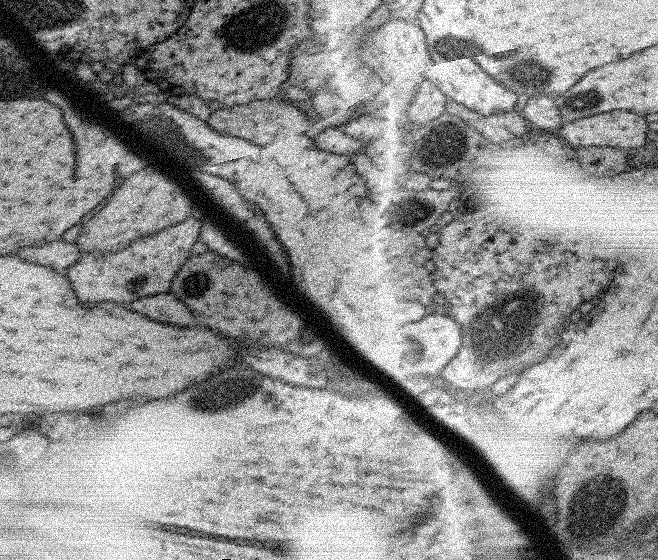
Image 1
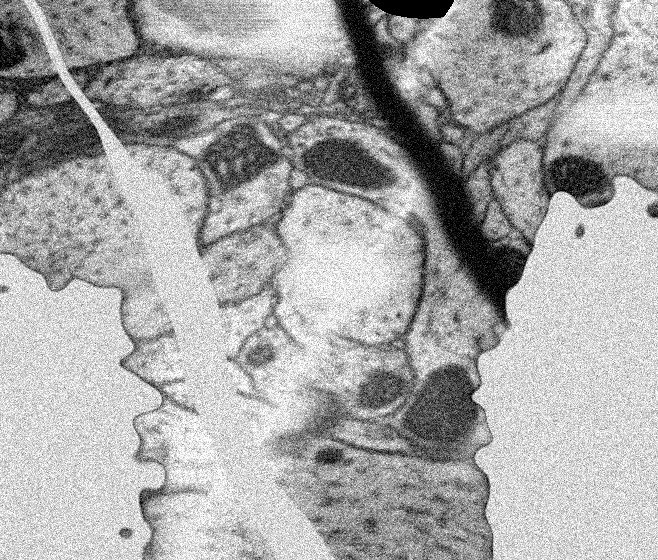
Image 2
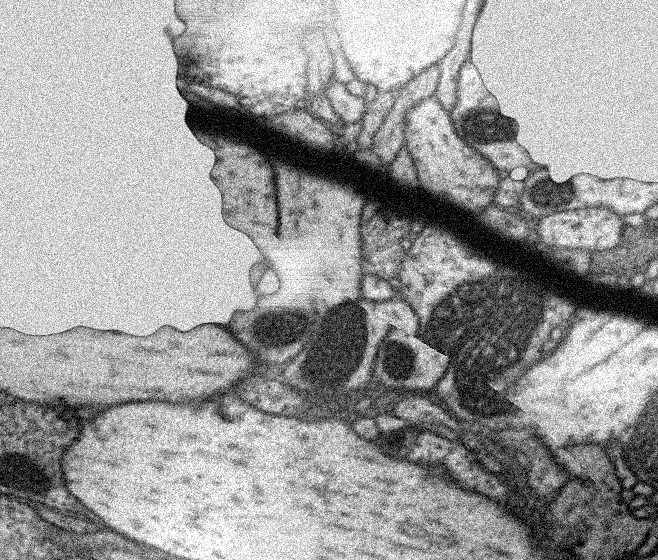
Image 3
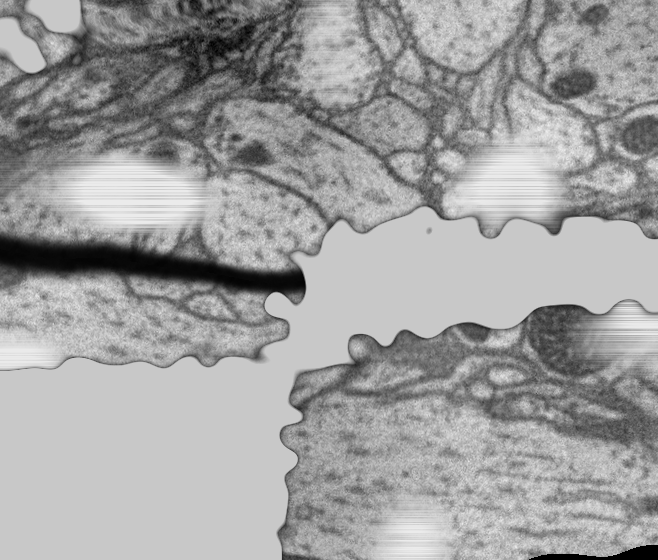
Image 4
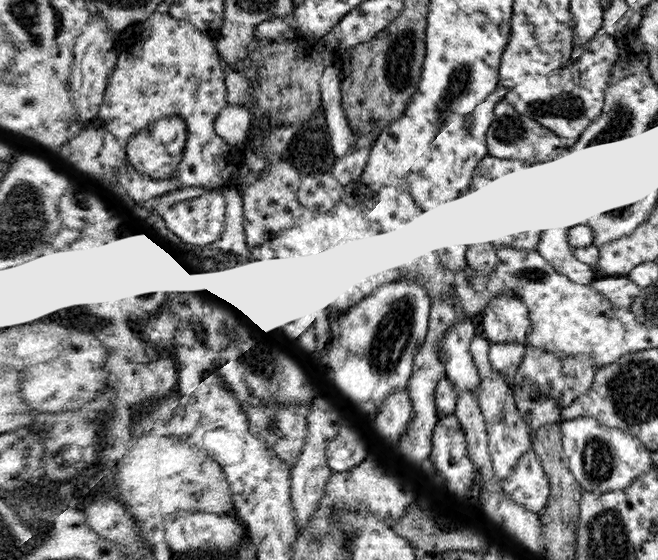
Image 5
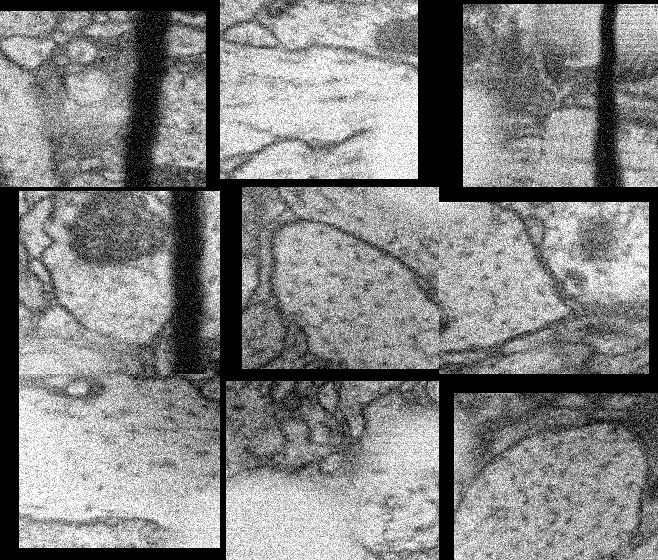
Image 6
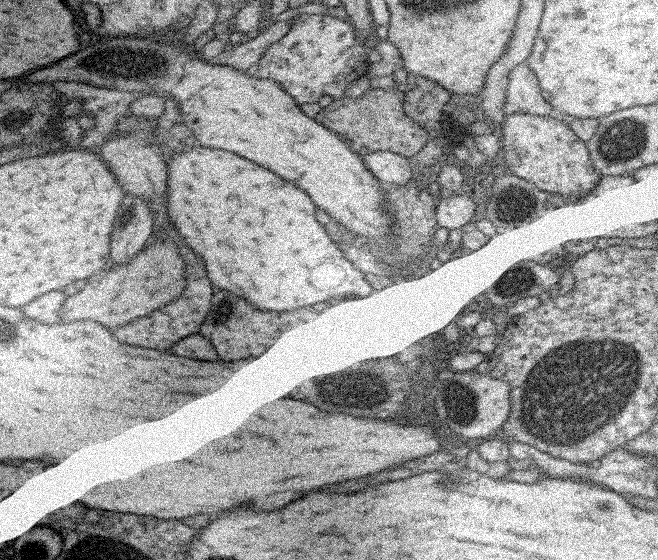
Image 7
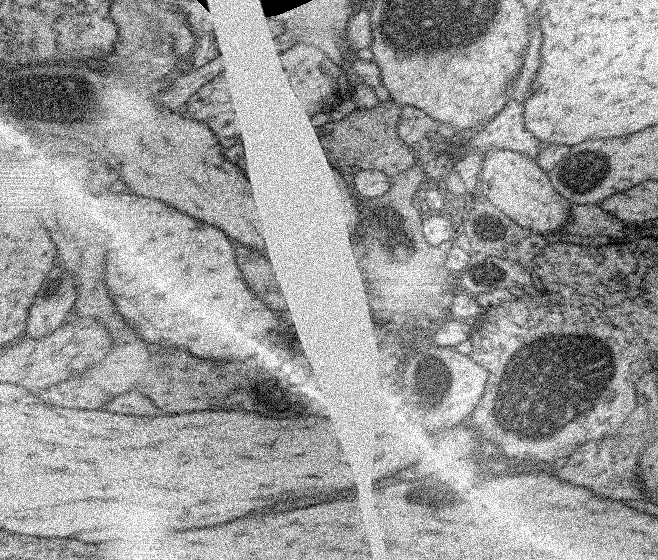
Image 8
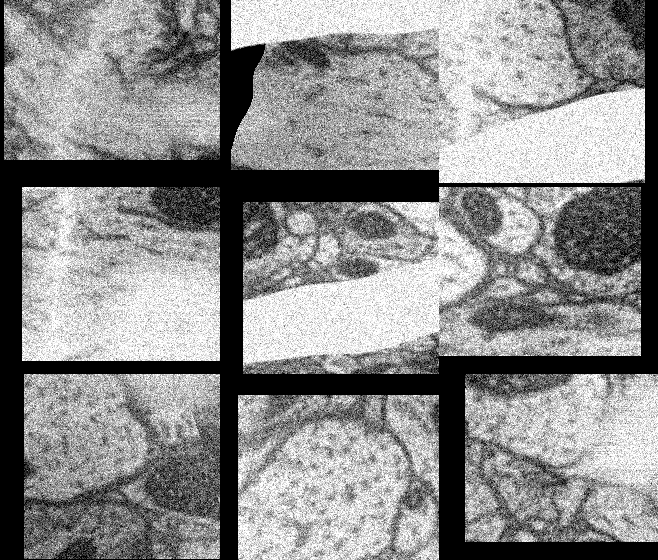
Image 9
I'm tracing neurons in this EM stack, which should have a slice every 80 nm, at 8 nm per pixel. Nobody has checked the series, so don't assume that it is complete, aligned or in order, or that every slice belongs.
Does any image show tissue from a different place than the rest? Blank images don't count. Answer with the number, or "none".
5

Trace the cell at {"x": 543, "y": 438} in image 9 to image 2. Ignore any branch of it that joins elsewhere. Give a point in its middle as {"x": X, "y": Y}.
{"x": 489, "y": 22}

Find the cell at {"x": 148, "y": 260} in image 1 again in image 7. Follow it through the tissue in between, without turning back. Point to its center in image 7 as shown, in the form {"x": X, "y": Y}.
{"x": 185, "y": 316}

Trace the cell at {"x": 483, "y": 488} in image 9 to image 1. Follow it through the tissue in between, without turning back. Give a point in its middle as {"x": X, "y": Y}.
{"x": 270, "y": 121}

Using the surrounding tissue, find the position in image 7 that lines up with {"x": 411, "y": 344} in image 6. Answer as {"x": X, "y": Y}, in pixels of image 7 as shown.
{"x": 308, "y": 277}

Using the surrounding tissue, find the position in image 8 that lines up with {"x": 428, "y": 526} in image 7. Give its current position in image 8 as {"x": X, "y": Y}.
{"x": 404, "y": 541}

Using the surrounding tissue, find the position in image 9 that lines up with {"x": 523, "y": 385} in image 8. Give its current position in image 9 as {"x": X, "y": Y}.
{"x": 581, "y": 233}

